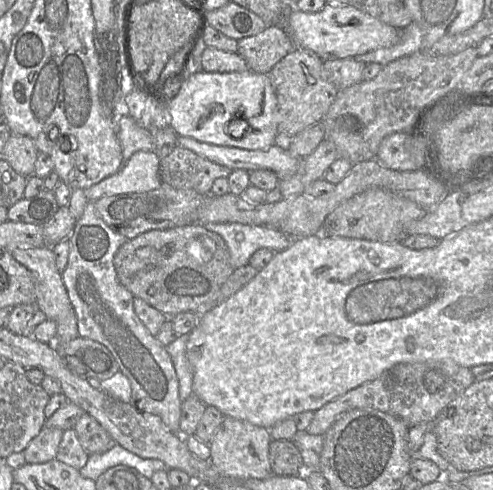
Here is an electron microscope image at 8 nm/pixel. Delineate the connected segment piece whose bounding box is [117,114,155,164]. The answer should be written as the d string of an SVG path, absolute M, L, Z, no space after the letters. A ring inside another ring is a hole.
M128 114L118 117L117 133L122 147L123 164L137 151L155 151L151 131L140 126Z

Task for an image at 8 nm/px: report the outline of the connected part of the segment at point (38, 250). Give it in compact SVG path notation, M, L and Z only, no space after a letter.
M51 247L14 248L10 253L33 275L36 309L55 321L63 312L73 309Z

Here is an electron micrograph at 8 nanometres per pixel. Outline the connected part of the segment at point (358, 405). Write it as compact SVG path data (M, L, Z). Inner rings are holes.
M452 361L399 363L376 379L348 391L315 411L306 431L311 435L324 435L339 416L353 409L379 410L401 419L409 428L433 422L473 382L475 377L471 369Z

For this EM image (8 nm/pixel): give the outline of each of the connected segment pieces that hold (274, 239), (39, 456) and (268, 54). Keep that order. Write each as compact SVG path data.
M215 222L202 225L225 241L234 269L249 264L251 255L258 249L267 248L274 253L281 252L287 249L293 240L281 231L268 226Z
M43 427L41 432L34 437L23 454L28 464L42 464L56 458L64 430L59 428Z
M267 25L262 32L237 41L238 54L257 73L268 74L295 47L287 30L279 25Z

